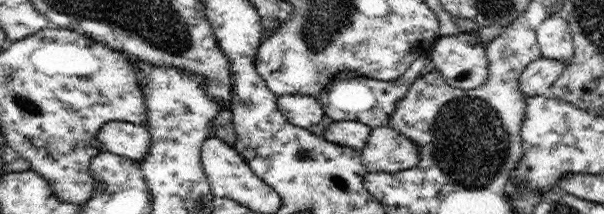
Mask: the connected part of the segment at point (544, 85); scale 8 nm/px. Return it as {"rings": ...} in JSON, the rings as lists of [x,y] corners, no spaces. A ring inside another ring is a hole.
{"rings":[[[547,57],[535,59],[519,77],[523,97],[527,99],[533,95],[549,95],[551,87],[561,76],[567,64],[568,60],[558,61]]]}

